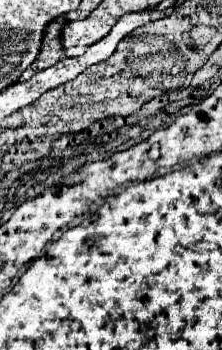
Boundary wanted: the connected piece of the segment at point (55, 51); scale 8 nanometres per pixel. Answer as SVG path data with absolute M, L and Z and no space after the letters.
M55 18L51 24L47 24L47 28L43 32L43 44L41 44L39 56L21 74L21 80L29 80L39 70L55 66L63 58L63 52L61 52L61 28L63 28L63 24L65 24L65 18Z

